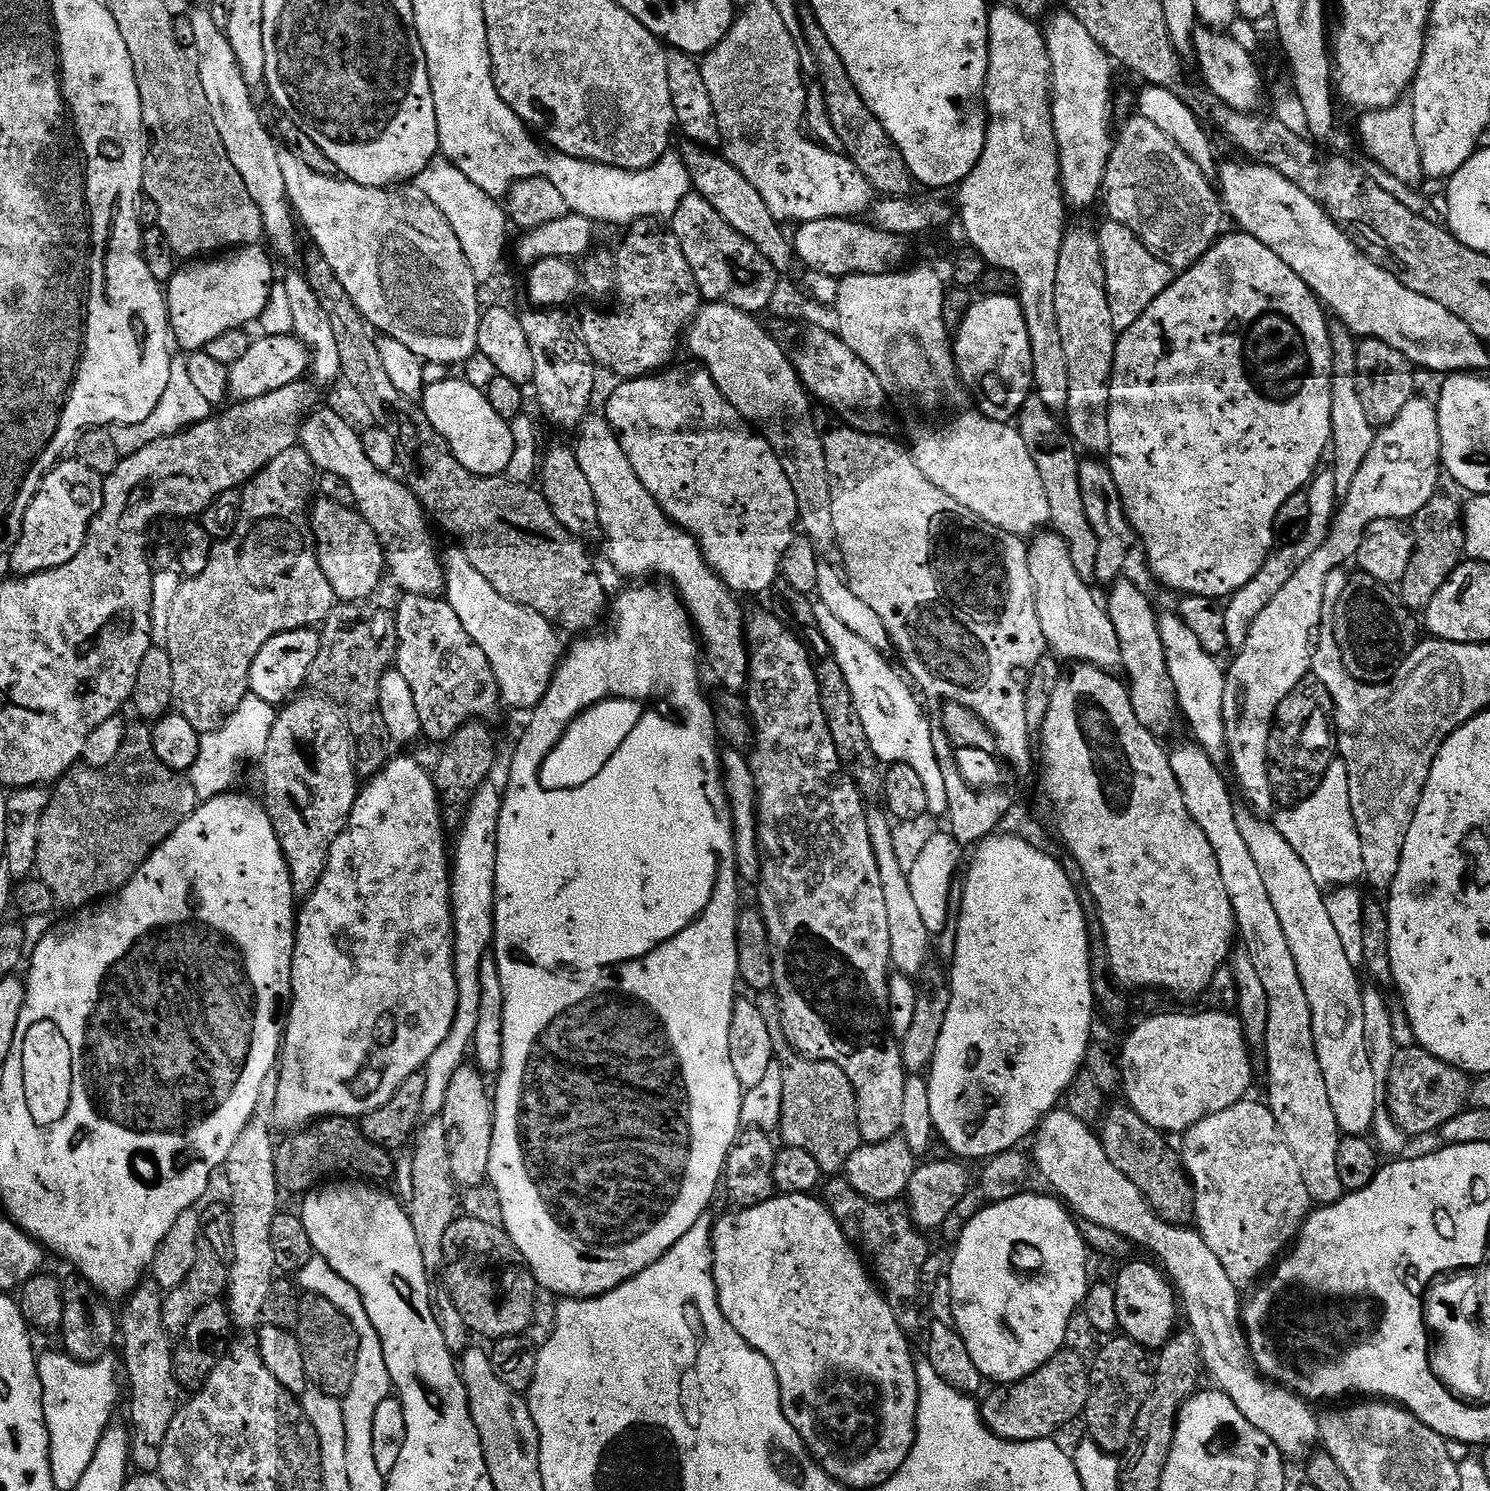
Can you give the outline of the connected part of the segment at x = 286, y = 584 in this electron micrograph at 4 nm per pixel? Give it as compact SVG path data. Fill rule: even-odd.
M303 447L282 450L242 491L242 514L230 538L219 541L202 574L185 579L170 610L170 630L166 650L174 669L172 702L175 711L198 733L213 732L249 695L248 675L258 650L283 632L323 625L338 601L316 557L310 527L310 501L318 469Z

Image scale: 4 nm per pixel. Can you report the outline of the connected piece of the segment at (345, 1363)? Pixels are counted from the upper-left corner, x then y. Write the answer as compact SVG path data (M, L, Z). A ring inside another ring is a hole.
M304 1294L300 1297L300 1317L294 1335L302 1346L302 1362L306 1362L306 1374L311 1387L331 1396L343 1398L350 1390L350 1382L354 1382L354 1370L358 1366L358 1334L334 1306L334 1302L326 1302L326 1298Z

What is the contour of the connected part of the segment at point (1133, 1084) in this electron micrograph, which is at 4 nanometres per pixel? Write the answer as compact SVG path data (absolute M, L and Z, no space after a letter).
M1208 1010L1212 1012L1164 1012L1161 1016L1152 1016L1144 1020L1124 1040L1124 1049L1119 1049L1118 1059L1120 1064L1122 1095L1124 1094L1127 1107L1133 1108L1137 1114L1150 1126L1154 1126L1165 1134L1183 1134L1190 1126L1202 1122L1202 1118L1210 1118L1210 1114L1218 1114L1218 1110L1230 1110L1238 1101L1245 1099L1252 1088L1252 1056L1250 1045L1244 1038L1244 1031L1240 1025L1240 1017L1228 1010Z

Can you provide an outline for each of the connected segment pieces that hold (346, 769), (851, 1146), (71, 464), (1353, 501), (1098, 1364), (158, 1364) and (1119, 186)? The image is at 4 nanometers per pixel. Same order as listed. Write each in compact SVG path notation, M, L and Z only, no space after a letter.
M304 695L277 711L262 761L264 811L278 834L297 898L307 898L318 886L330 850L354 810L358 791L358 761L345 713L331 699Z
M775 991L759 993L755 1001L766 1026L770 1030L772 1055L782 1070L782 1118L778 1136L790 1148L806 1150L817 1159L826 1174L843 1173L854 1150L861 1146L858 1130L858 1102L854 1086L834 1062L806 1058L786 1038L784 1020L780 1016L780 1002Z
M75 458L61 459L44 475L36 497L24 515L24 525L7 557L17 577L33 576L58 566L66 566L82 550L88 529L104 505L104 480L90 466Z
M1416 394L1410 402L1406 402L1406 406L1402 406L1402 414L1398 414L1394 422L1377 431L1374 446L1370 446L1370 454L1366 454L1366 462L1362 462L1350 490L1339 501L1326 542L1322 542L1322 546L1318 546L1318 550L1314 550L1314 554L1310 554L1310 558L1306 558L1306 562L1302 562L1302 566L1294 570L1290 582L1286 582L1286 586L1282 586L1278 594L1274 594L1270 606L1266 606L1266 610L1262 610L1262 614L1254 618L1254 626L1250 626L1246 642L1233 655L1236 657L1233 658L1232 665L1227 665L1222 694L1224 747L1227 759L1232 759L1236 784L1244 791L1245 798L1253 804L1251 807L1257 813L1268 814L1264 812L1271 813L1274 808L1268 777L1268 743L1272 733L1272 721L1276 719L1276 711L1282 698L1286 698L1286 694L1290 694L1290 690L1294 690L1294 686L1298 686L1298 682L1302 682L1311 673L1312 654L1322 618L1326 578L1330 578L1335 568L1344 568L1347 560L1351 561L1355 557L1362 534L1371 524L1379 520L1411 521L1412 517L1418 514L1418 510L1422 510L1422 506L1426 506L1426 502L1430 502L1430 498L1437 495L1439 488L1436 487L1440 484L1440 476L1442 477L1442 465L1436 405L1431 399L1423 400L1420 394Z
M1123 1334L1117 1335L1109 1344L1104 1344L1100 1348L1100 1353L1096 1356L1096 1361L1091 1361L1088 1373L1088 1401L1084 1407L1083 1423L1088 1423L1087 1435L1094 1441L1103 1452L1113 1454L1123 1453L1127 1448L1132 1431L1136 1429L1136 1419L1138 1410L1142 1410L1142 1402L1150 1394L1150 1390L1156 1384L1156 1365L1153 1353L1147 1348L1143 1348L1138 1342L1134 1342Z
M148 1278L145 1279L140 1285L135 1288L131 1294L123 1301L122 1307L124 1307L124 1313L121 1311L118 1316L118 1332L122 1337L122 1344L124 1340L124 1364L128 1367L128 1376L126 1372L126 1388L132 1391L132 1401L128 1404L128 1416L132 1419L130 1423L130 1464L137 1473L140 1474L156 1474L159 1473L160 1463L162 1462L162 1442L166 1442L166 1433L170 1431L170 1422L174 1422L178 1411L178 1403L172 1397L172 1391L177 1391L178 1385L176 1383L176 1376L172 1373L172 1354L174 1351L173 1341L170 1339L169 1333L164 1331L164 1306L166 1303L165 1293L156 1284L156 1281Z
M1136 114L1121 128L1119 125L1104 175L1102 205L1108 211L1107 219L1130 229L1154 258L1183 270L1197 264L1222 235L1220 223L1226 213L1208 179L1150 118Z

